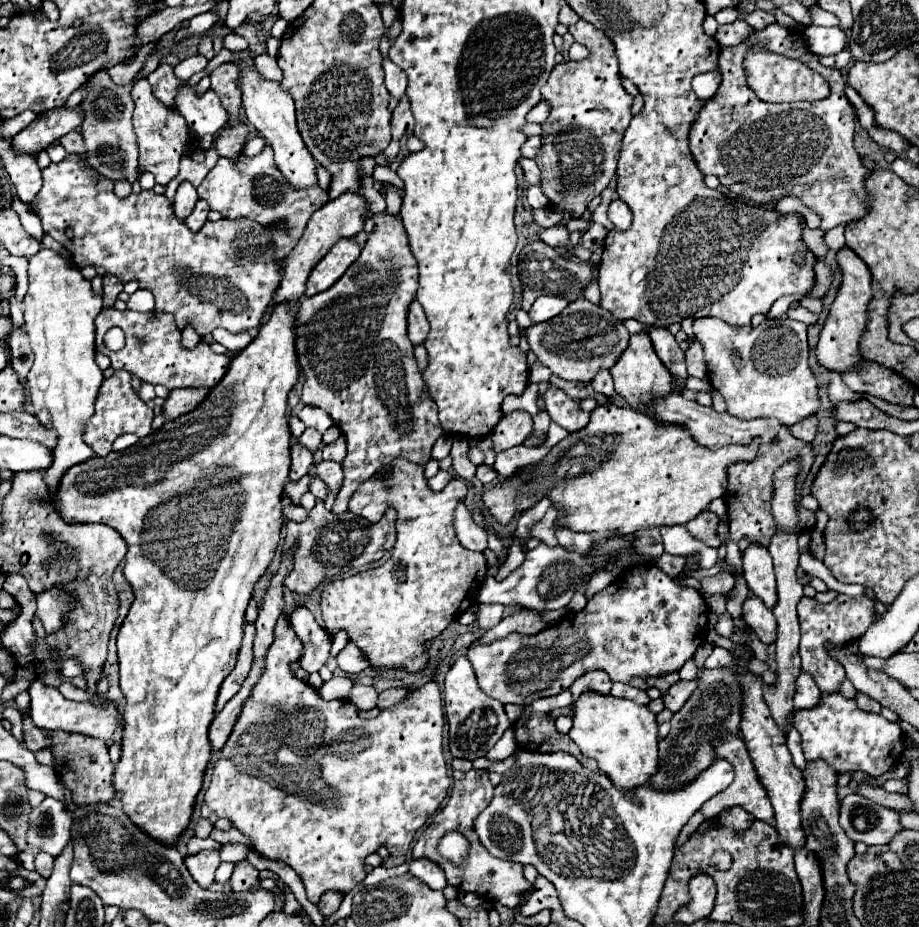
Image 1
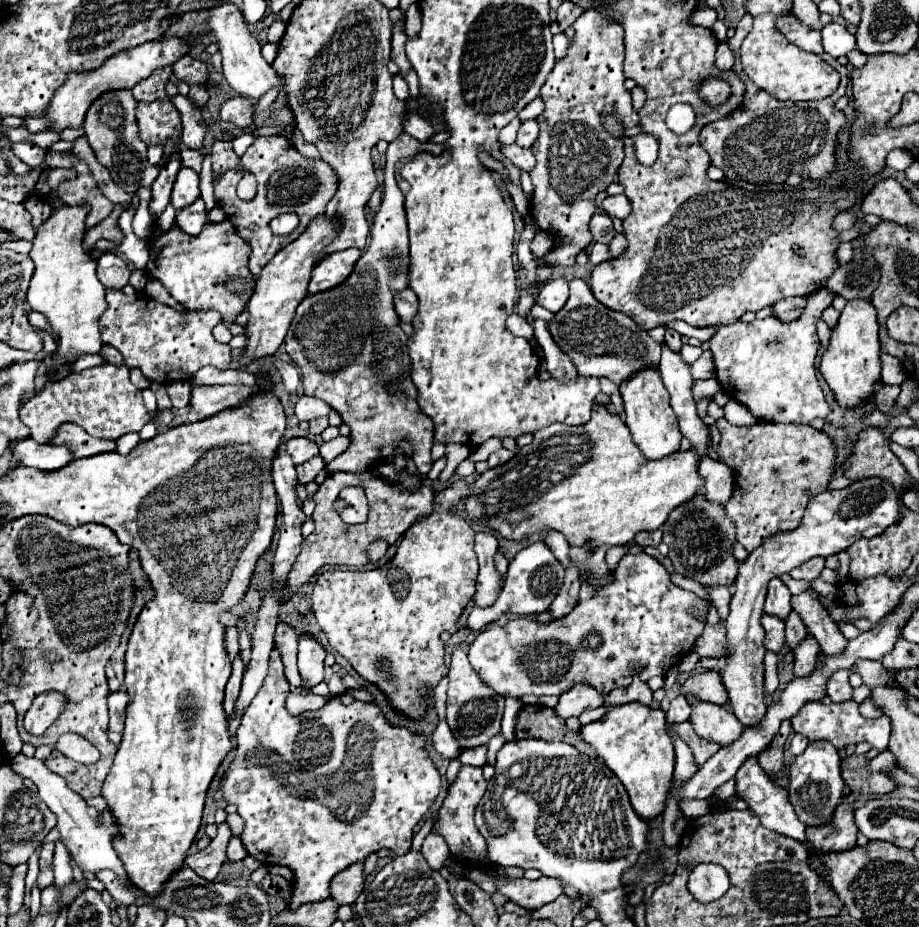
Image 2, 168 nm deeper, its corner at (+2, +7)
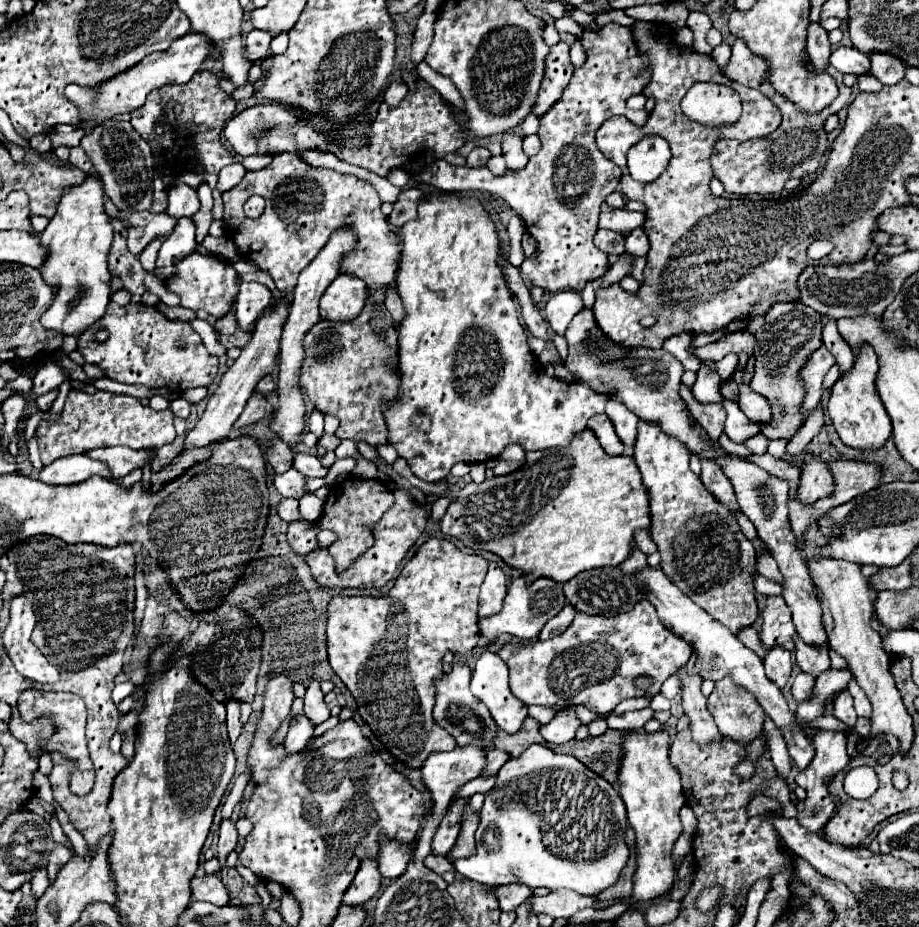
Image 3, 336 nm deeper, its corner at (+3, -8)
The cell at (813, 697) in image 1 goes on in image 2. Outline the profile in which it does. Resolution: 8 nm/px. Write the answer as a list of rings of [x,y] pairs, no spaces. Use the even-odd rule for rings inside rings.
[[[807,637],[801,645],[795,647],[795,663],[793,663],[793,673],[797,677],[807,677],[817,663],[817,655],[821,653],[819,643],[813,637]]]

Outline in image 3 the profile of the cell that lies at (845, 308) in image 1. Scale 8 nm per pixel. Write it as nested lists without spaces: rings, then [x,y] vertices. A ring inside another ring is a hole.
[[[862,344],[854,356],[854,366],[846,374],[842,374],[830,390],[828,414],[842,442],[852,448],[862,450],[880,448],[892,434],[890,416],[886,414],[886,408],[876,392],[876,376],[878,376],[878,356],[870,344]]]

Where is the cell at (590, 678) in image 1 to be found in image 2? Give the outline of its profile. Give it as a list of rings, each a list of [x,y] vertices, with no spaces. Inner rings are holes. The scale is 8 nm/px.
[[[575,685],[559,697],[559,703],[553,711],[561,719],[569,719],[569,717],[579,717],[585,709],[595,709],[603,705],[603,701],[605,701],[605,693],[597,691],[595,687]]]

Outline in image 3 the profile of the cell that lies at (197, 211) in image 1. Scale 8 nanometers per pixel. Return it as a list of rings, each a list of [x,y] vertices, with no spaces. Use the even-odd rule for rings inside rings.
[[[180,218],[178,224],[174,226],[172,234],[166,236],[166,240],[162,242],[162,248],[158,252],[158,260],[156,260],[158,278],[164,280],[166,276],[170,276],[170,272],[174,272],[172,262],[176,258],[188,256],[196,248],[198,248],[198,242],[196,242],[194,222],[190,218]]]

